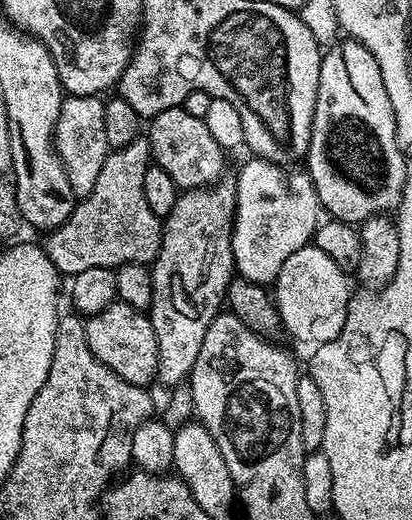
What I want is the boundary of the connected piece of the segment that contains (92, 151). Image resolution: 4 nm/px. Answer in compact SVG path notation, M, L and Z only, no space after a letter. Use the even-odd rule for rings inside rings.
M72 94L64 97L61 112L55 121L55 152L63 162L71 190L76 196L93 192L97 176L101 176L101 164L109 153L103 124L103 103L104 99L99 96Z

